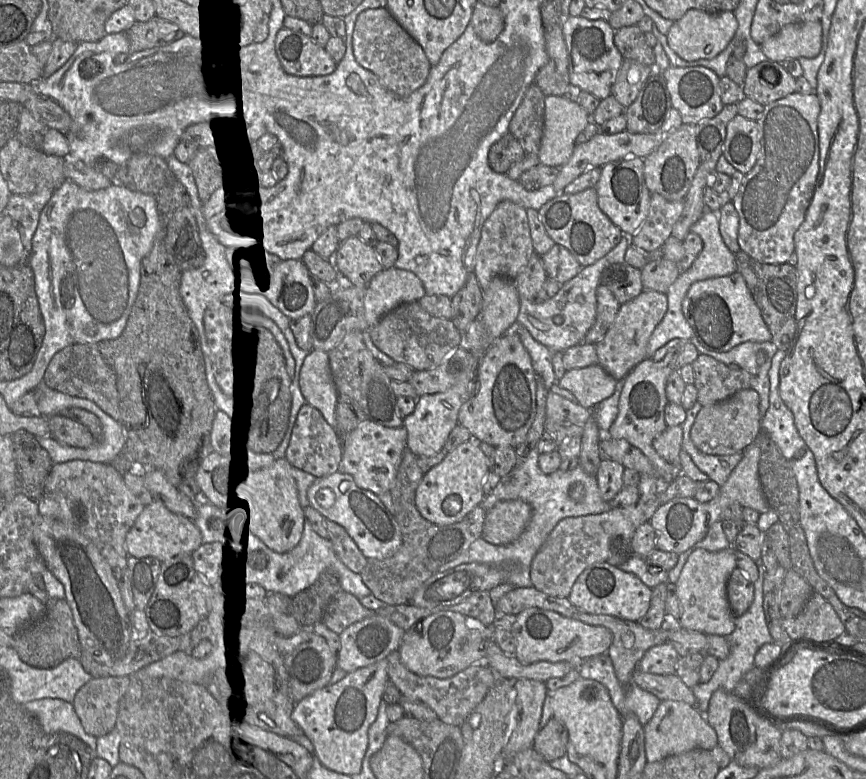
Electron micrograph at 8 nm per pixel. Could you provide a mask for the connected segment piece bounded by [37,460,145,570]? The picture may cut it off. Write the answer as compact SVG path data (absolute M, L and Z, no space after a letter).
M83 460L54 464L46 479L43 495L37 504L41 516L61 521L88 538L112 570L114 568L127 569L126 535L145 506L128 489L122 474L111 464Z

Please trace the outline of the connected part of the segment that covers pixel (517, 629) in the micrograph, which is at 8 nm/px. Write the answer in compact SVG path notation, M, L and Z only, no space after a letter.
M537 607L527 608L518 614L511 631L515 639L515 658L522 665L542 661L581 663L606 654L613 640L611 631L605 627L591 626Z

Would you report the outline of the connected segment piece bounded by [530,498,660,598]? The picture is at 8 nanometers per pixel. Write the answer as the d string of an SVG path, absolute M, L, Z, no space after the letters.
M656 498L625 508L611 508L601 514L562 519L532 561L530 578L533 587L553 597L568 598L575 581L586 568L607 562L612 540L615 537L632 539L636 529L649 522L659 505Z

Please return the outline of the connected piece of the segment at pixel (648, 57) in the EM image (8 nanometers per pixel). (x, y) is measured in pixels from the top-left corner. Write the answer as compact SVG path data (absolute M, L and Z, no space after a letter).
M637 25L622 27L615 31L614 44L624 59L634 60L643 65L654 67L655 56Z

